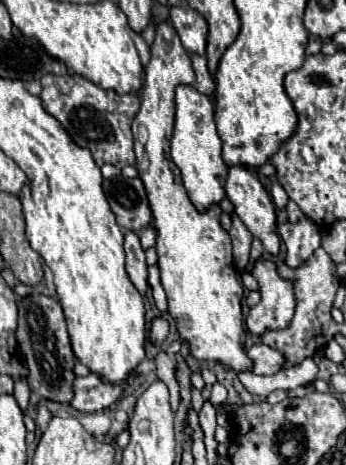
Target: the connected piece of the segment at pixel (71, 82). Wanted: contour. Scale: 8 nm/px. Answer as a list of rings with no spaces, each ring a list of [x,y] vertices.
[[[48,74],[40,80],[42,92],[40,100],[44,110],[54,116],[62,128],[70,134],[70,138],[80,146],[88,148],[94,162],[98,166],[114,164],[116,168],[134,166],[134,140],[132,140],[132,120],[140,108],[140,100],[136,94],[116,94],[112,90],[102,90],[94,82],[74,74],[74,76],[56,76]]]

